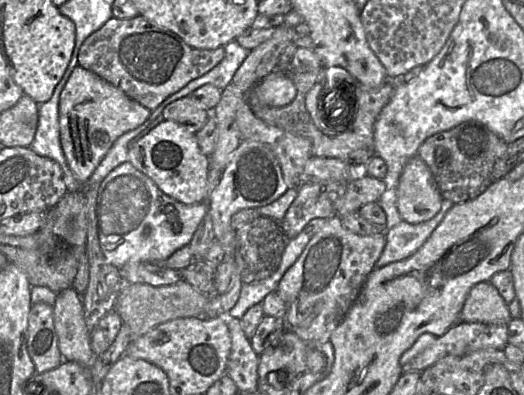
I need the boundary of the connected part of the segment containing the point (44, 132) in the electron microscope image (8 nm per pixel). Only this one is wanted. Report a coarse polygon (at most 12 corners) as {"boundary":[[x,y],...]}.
{"boundary":[[66,71],[51,98],[39,105],[29,148],[61,167],[59,98],[72,71]]}

